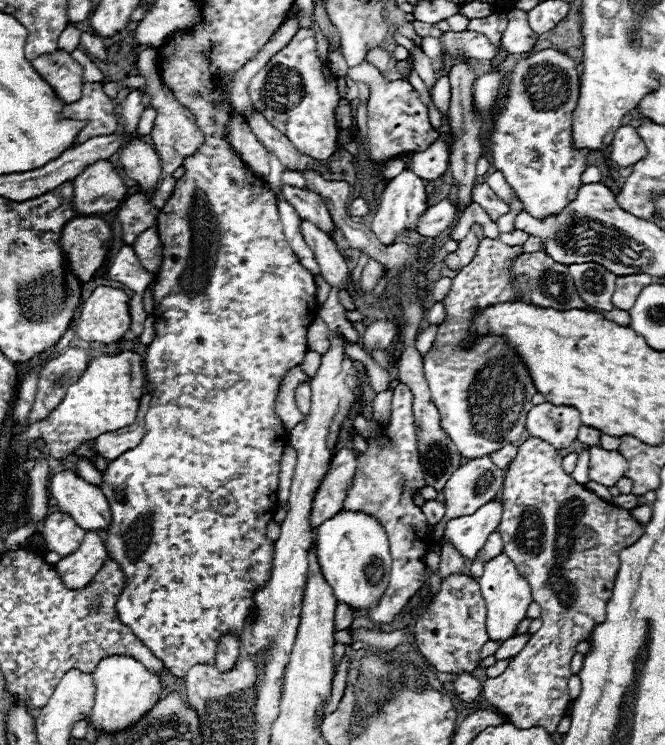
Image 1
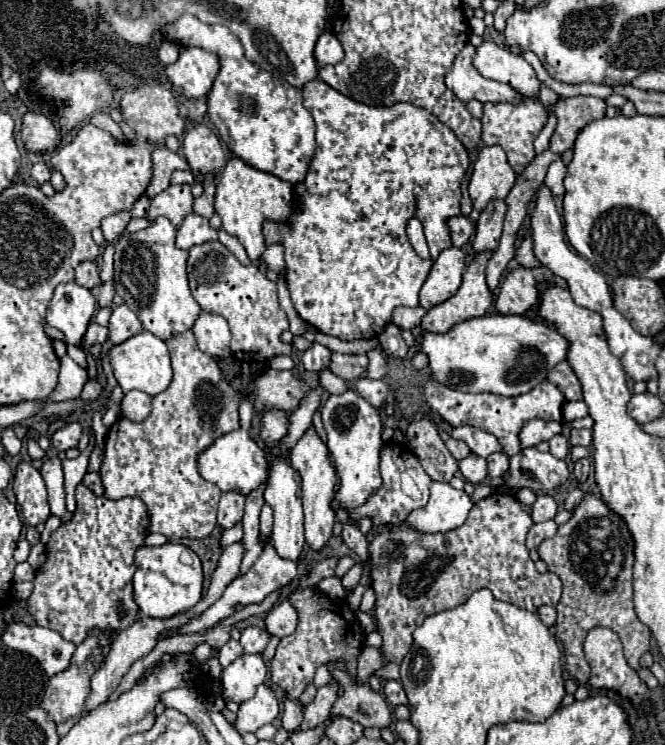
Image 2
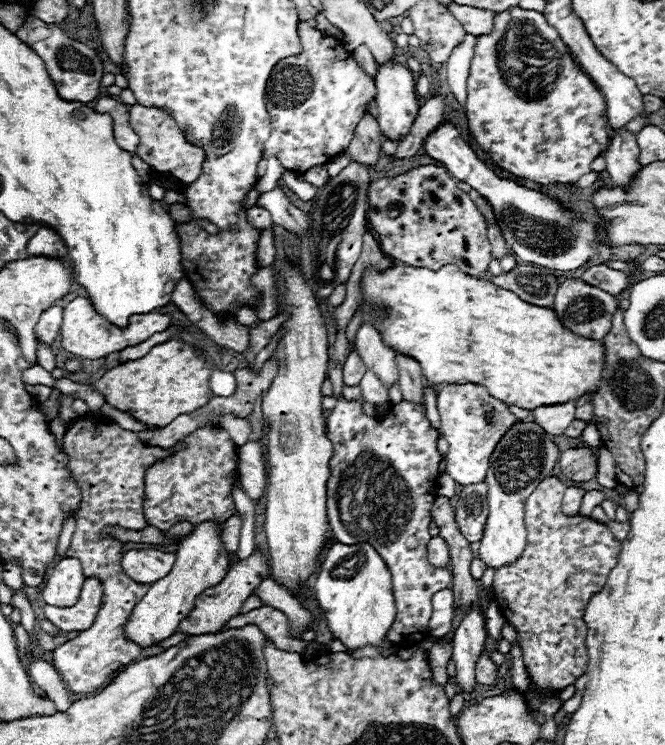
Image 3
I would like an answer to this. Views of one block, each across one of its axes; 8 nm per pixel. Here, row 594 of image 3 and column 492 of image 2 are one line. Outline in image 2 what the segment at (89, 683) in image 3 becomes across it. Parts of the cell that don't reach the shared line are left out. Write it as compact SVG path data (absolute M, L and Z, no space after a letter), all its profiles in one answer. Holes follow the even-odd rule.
M526 98L522 104L484 104L482 116L482 140L484 144L498 144L508 154L508 164L516 174L520 174L526 164L534 158L534 138L540 134L544 122L548 118L548 110L542 106L538 98Z

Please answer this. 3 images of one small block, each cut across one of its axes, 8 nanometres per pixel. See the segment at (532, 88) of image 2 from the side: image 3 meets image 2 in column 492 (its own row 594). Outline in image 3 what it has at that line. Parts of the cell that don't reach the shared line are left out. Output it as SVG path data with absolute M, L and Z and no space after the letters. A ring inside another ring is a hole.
M62 558L54 562L42 586L44 602L50 606L60 606L60 608L74 606L80 598L84 580L86 578L82 574L82 564L76 558Z

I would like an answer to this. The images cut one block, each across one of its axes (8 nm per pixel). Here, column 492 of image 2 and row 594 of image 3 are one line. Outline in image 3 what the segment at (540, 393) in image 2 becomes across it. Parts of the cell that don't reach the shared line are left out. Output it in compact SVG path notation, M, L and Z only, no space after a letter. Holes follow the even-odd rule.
M344 396L336 398L336 406L330 410L328 418L326 418L326 436L328 440L332 442L332 458L330 458L330 478L326 482L326 492L328 492L328 522L330 522L330 528L334 532L334 538L338 538L342 544L358 544L358 542L368 542L376 548L376 552L382 556L382 560L388 564L390 572L392 572L392 590L394 590L394 598L396 598L396 618L388 630L388 640L394 642L394 644L418 644L420 640L426 638L428 634L428 620L430 620L430 614L432 614L432 598L438 590L444 590L450 586L452 582L452 574L450 572L442 572L434 566L428 564L428 558L426 558L426 544L428 540L432 538L430 532L428 532L428 526L432 522L432 516L430 516L430 510L432 510L432 504L436 500L436 478L438 478L438 466L440 466L440 450L436 446L436 440L438 440L438 432L430 426L430 422L426 420L426 412L406 400L402 400L400 404L394 404L390 408L390 412L384 416L384 420L378 420L378 418L372 418L372 416L366 416L362 412L362 404L352 400L348 402Z

